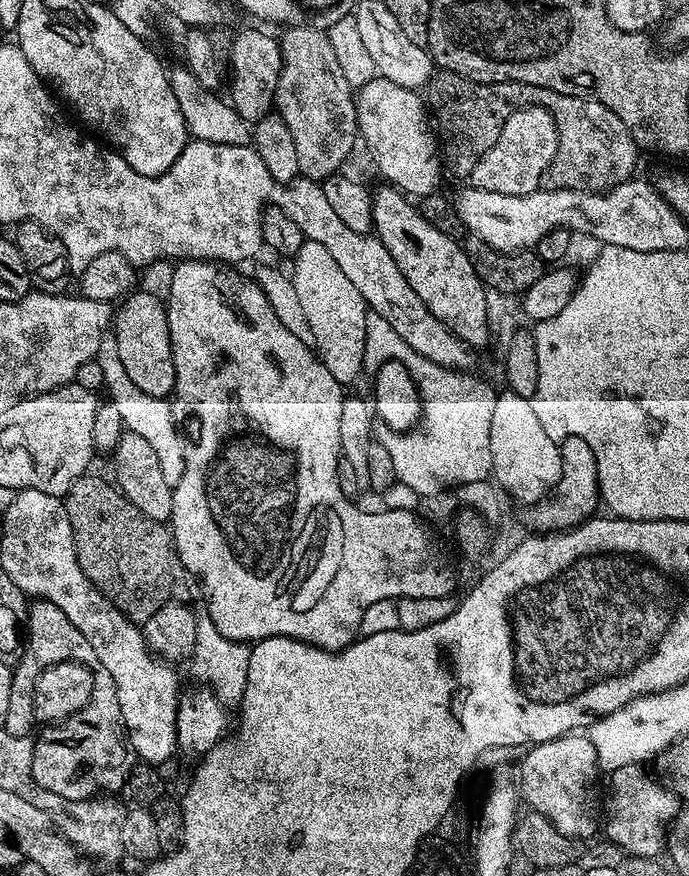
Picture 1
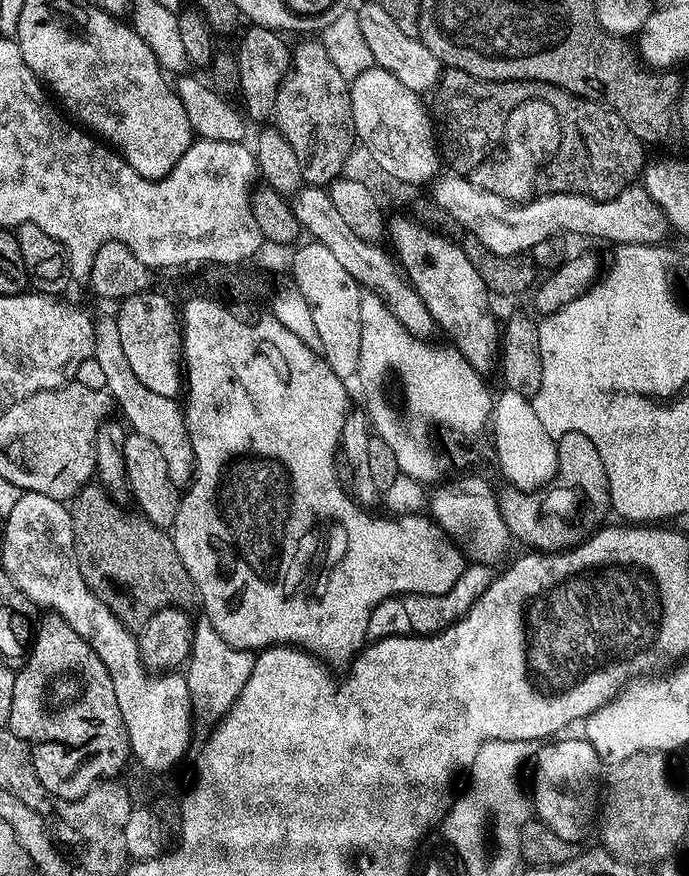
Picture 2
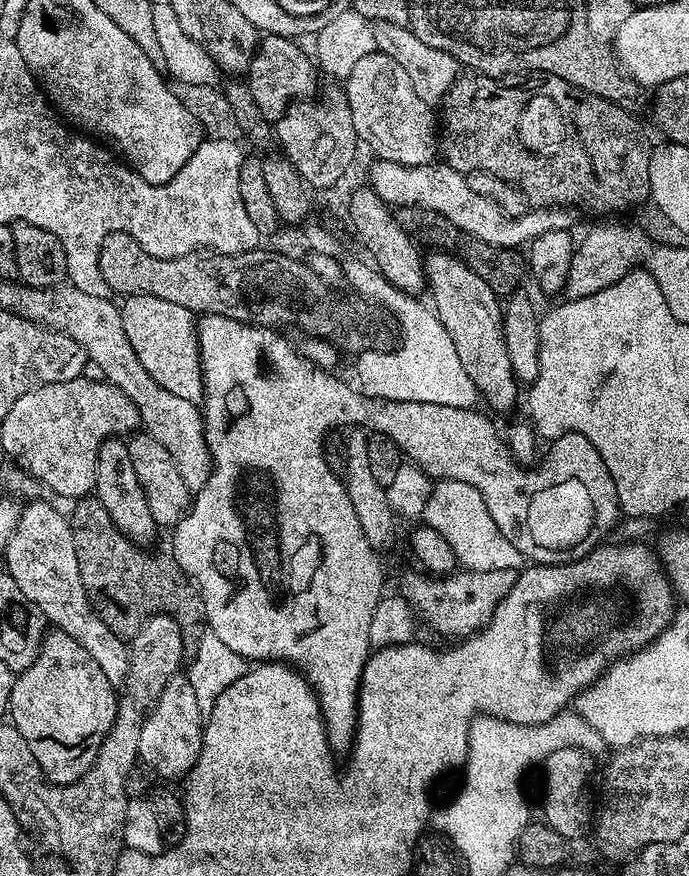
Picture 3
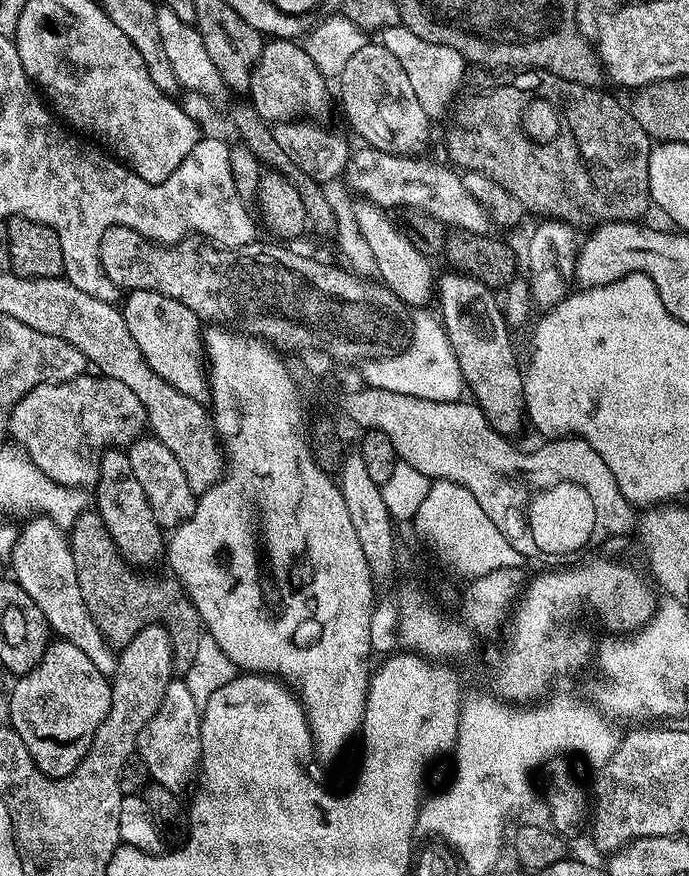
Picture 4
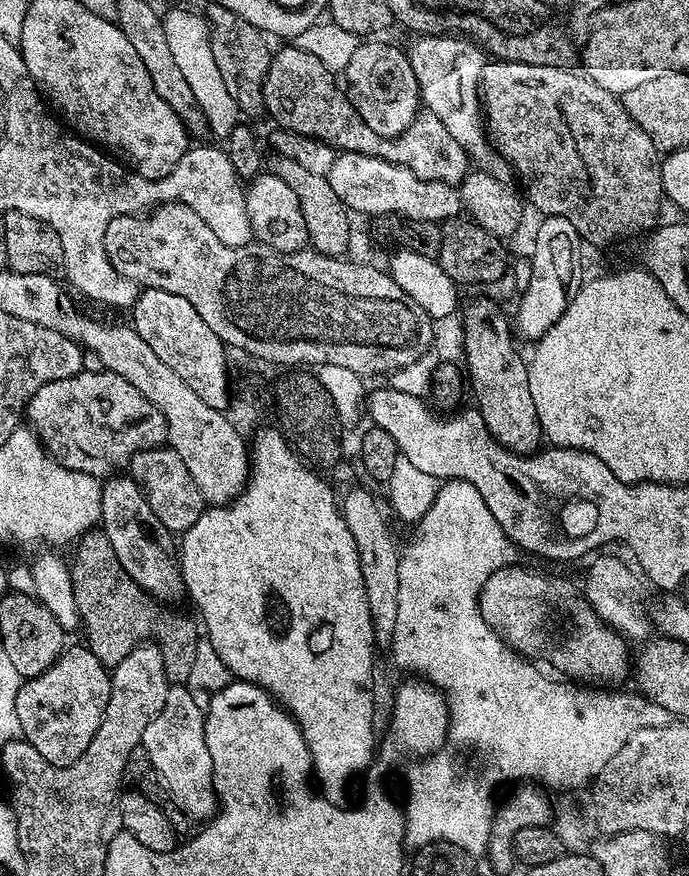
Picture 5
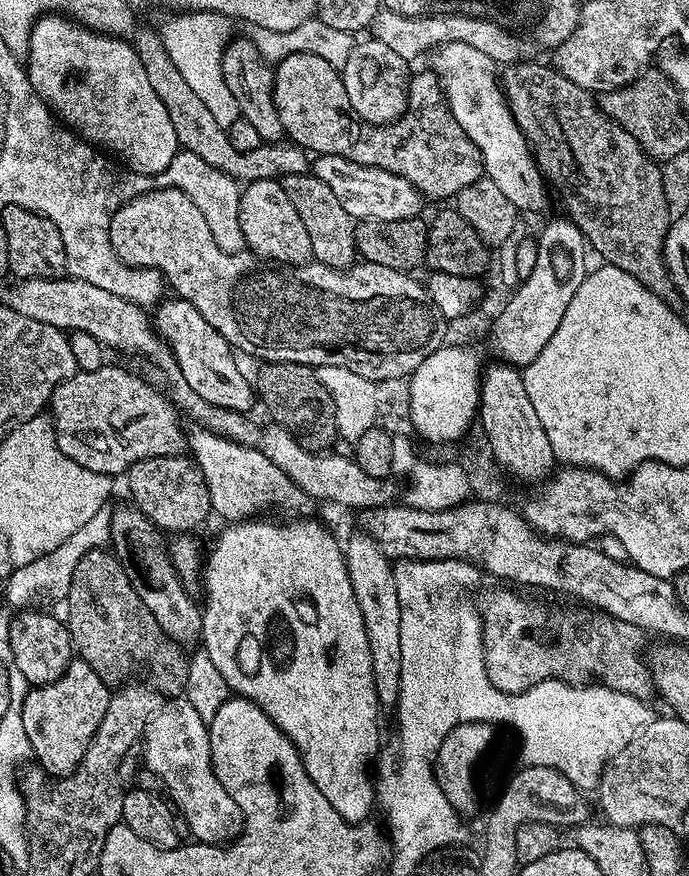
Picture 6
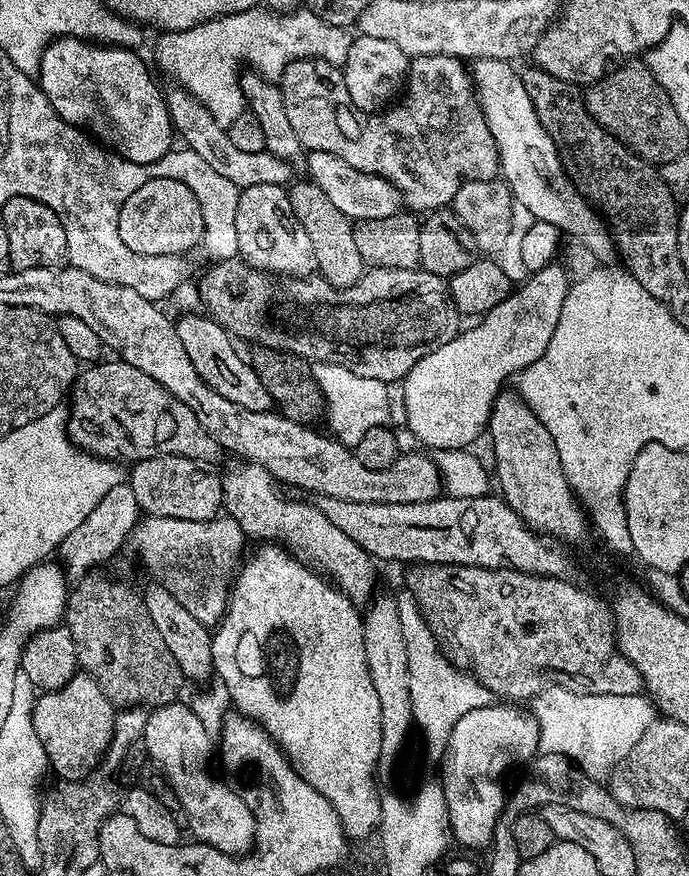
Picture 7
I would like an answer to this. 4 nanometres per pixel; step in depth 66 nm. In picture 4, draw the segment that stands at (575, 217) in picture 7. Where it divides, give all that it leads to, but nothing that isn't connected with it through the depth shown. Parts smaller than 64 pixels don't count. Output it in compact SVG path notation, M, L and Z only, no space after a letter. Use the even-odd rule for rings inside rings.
M401 23L384 29L379 33L378 40L386 50L390 50L390 54L394 54L394 58L398 58L402 70L406 70L406 78L410 78L410 87L418 97L418 106L426 110L429 118L442 115L448 108L448 99L459 90L464 80L466 61L462 53L438 42L426 42L426 38L418 38L418 34Z

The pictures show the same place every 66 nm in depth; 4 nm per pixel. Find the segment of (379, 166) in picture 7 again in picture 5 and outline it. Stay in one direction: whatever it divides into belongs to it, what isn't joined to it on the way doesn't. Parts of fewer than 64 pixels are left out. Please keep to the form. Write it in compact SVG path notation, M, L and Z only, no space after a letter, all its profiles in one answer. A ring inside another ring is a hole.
M280 46L272 52L272 61L264 79L264 110L270 117L273 116L285 132L297 132L303 136L313 136L316 140L326 142L329 146L340 152L357 152L370 154L395 164L406 166L418 174L423 180L433 180L443 184L459 185L460 181L470 171L470 157L454 138L450 138L450 130L440 121L433 112L424 110L417 115L414 122L402 134L397 136L382 137L374 134L374 130L358 126L356 111L352 109L352 102L348 99L343 87L336 88L337 77L328 71L328 67L318 58L309 56L307 52L295 46Z

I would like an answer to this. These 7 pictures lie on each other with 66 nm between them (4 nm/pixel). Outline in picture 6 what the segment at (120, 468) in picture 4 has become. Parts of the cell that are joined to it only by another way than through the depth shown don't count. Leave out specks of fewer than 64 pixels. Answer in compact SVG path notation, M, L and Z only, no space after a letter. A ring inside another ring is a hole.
M125 502L121 508L113 507L111 511L112 539L110 544L114 549L116 559L120 561L120 565L124 567L130 578L130 586L134 586L138 598L142 598L142 602L146 602L146 610L150 610L150 614L154 614L158 626L162 626L164 633L174 642L185 646L191 646L195 640L197 643L201 639L200 631L202 630L204 613L201 605L197 601L196 604L192 601L188 594L189 589L180 581L180 575L176 572L169 549L166 547L166 540L164 544L165 535L161 532L161 529L156 527L154 522L150 522L150 518L146 518L142 514L140 508L131 502Z

